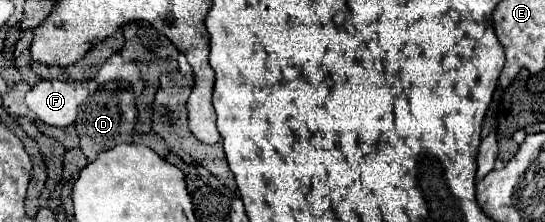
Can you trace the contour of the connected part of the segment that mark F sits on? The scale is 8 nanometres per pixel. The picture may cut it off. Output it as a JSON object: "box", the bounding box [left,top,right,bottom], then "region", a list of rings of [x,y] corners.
{"box":[25,81,87,127],"region":[[[41,81],[27,95],[25,105],[47,125],[69,127],[77,119],[79,105],[87,99],[87,83],[77,81]]]}

